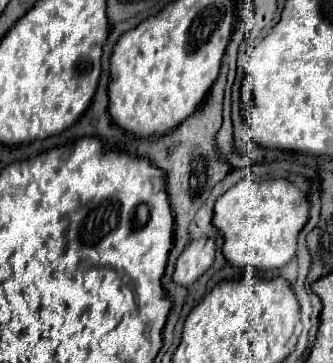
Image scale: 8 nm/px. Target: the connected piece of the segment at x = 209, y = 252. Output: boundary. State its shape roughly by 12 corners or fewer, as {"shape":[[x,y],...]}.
{"shape":[[211,238],[191,242],[177,258],[173,282],[191,286],[215,258]]}

